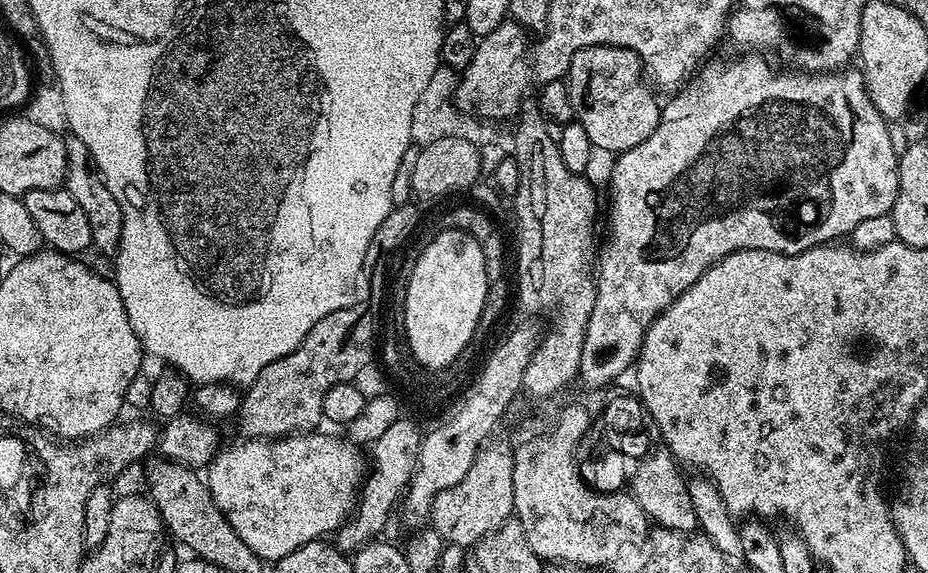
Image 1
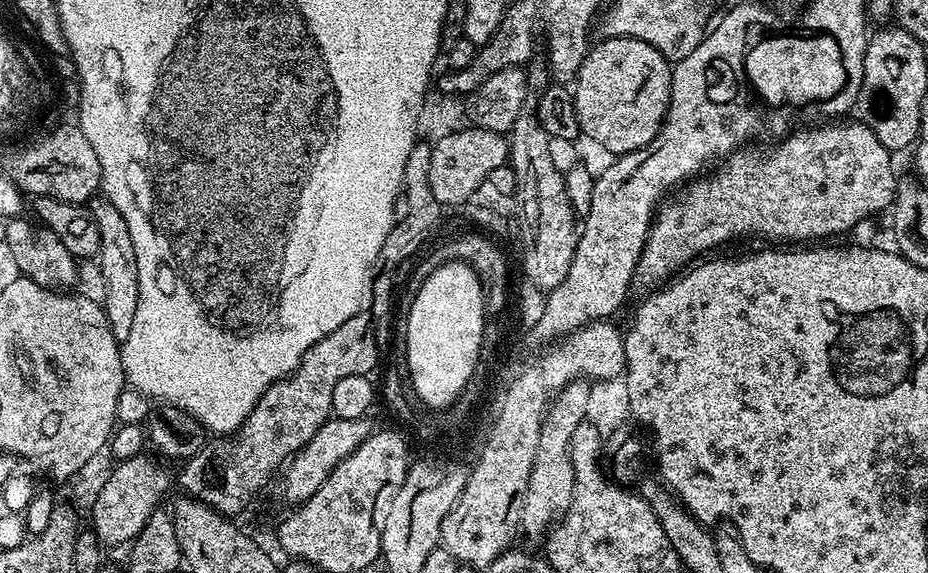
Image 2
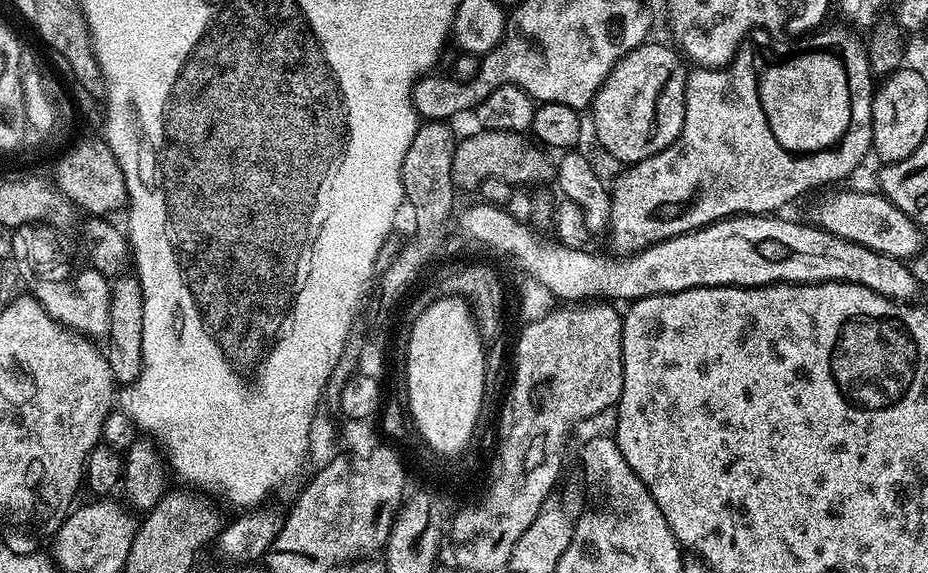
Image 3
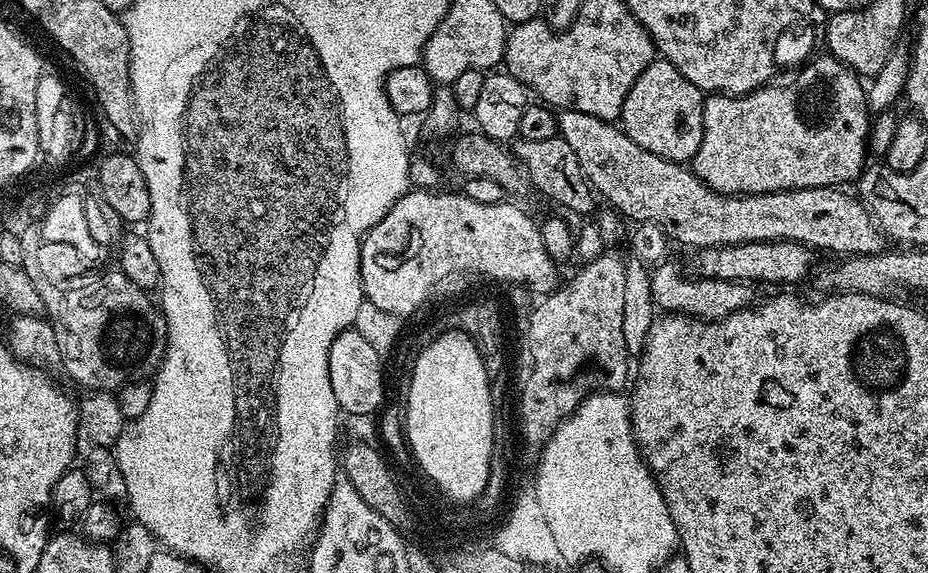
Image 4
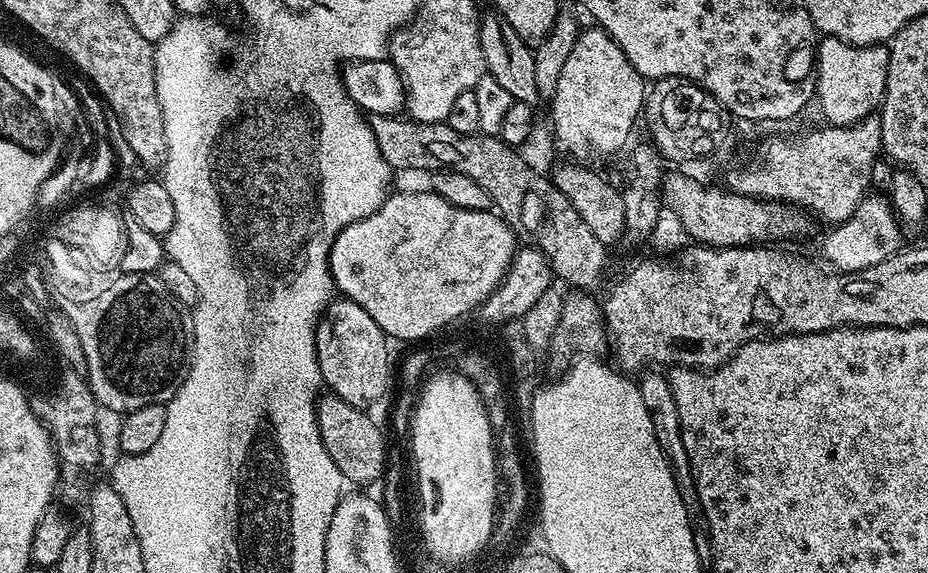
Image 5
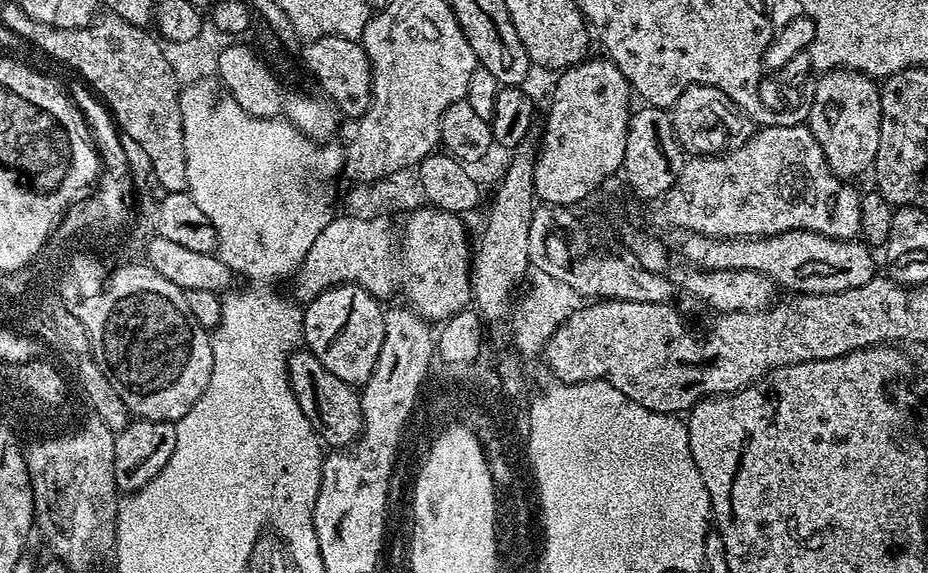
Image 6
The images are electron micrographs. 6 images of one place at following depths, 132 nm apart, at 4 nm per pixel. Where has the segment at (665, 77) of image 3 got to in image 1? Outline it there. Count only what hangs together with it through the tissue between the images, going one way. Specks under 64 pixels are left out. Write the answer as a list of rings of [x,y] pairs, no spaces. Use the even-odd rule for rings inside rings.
[[[609,44],[586,46],[574,54],[566,83],[576,120],[589,134],[593,149],[611,154],[630,150],[638,142],[646,142],[660,122],[661,101],[656,101],[657,93],[646,83],[644,65],[634,50]]]

